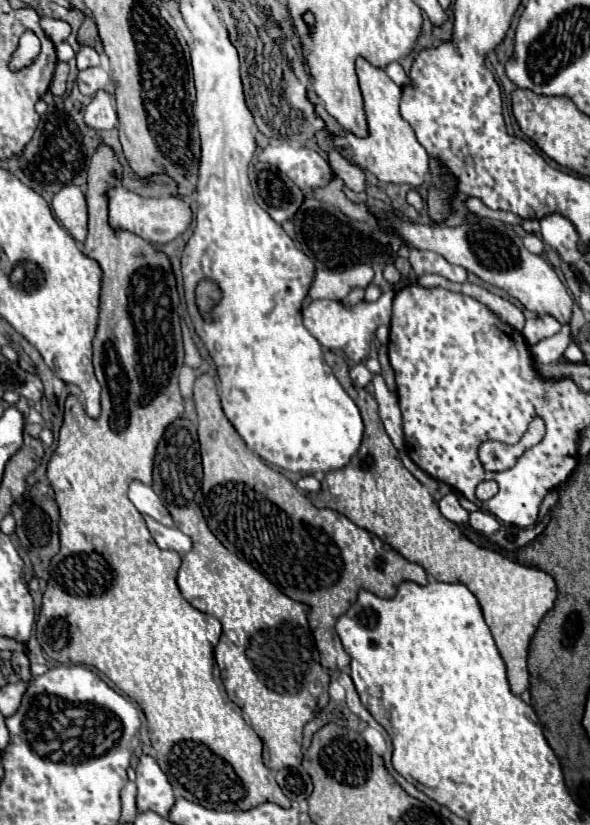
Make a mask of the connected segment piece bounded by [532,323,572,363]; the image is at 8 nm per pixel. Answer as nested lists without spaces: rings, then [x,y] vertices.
[[[566,323],[566,325],[562,325],[562,329],[556,335],[532,345],[532,355],[540,363],[554,363],[554,361],[562,359],[570,341],[572,341],[572,331],[570,331],[570,325]]]

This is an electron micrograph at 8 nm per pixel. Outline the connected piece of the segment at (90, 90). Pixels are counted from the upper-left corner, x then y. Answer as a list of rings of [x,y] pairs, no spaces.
[[[88,67],[78,73],[76,83],[82,95],[94,95],[98,89],[110,85],[110,75],[102,67]]]

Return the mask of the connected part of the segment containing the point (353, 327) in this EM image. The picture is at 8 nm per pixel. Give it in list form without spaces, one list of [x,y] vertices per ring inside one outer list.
[[[388,291],[377,301],[363,300],[352,308],[344,307],[339,301],[313,300],[308,307],[302,310],[303,323],[306,325],[306,329],[320,341],[322,347],[328,347],[332,351],[344,351],[346,357],[350,357],[354,363],[358,363],[358,361],[366,359],[378,325],[390,323],[392,299],[394,299],[394,293]]]

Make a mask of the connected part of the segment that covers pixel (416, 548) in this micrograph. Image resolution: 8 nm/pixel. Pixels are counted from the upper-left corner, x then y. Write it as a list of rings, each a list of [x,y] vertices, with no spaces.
[[[326,351],[324,357],[344,391],[358,405],[366,429],[362,445],[350,459],[348,467],[328,471],[322,481],[322,489],[312,493],[312,503],[316,507],[328,507],[344,513],[354,525],[390,543],[408,561],[422,565],[436,581],[464,583],[476,595],[482,613],[486,615],[486,623],[508,669],[510,689],[514,695],[520,695],[528,689],[526,659],[530,639],[556,599],[556,583],[552,575],[536,567],[524,567],[496,551],[474,545],[456,523],[448,521],[440,513],[428,489],[402,465],[398,451],[380,421],[376,399],[366,389],[356,387],[350,381],[346,359],[332,351]]]

